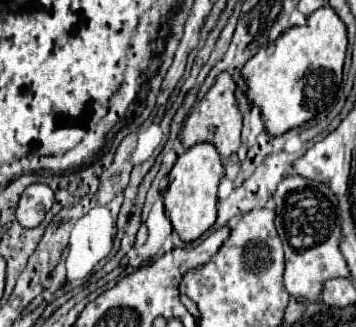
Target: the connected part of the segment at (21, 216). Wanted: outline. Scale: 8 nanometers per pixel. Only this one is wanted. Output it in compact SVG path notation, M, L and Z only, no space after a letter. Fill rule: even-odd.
M30 184L18 202L16 208L16 220L24 228L34 228L38 226L46 212L52 208L54 202L54 192L46 184Z

